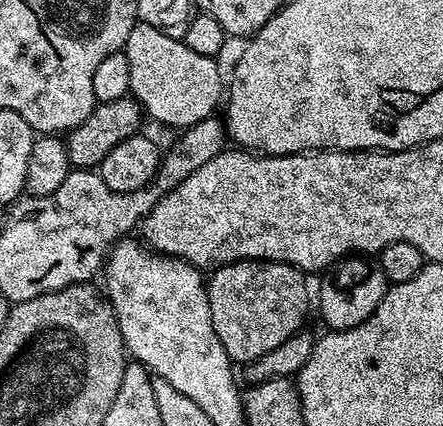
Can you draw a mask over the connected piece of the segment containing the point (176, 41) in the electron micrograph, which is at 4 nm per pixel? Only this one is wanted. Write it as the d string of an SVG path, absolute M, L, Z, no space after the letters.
M139 22L129 32L125 53L129 60L130 93L150 121L152 118L163 126L186 128L218 111L215 109L219 106L219 93L225 90L225 74L223 78L215 58L193 52L182 37Z

